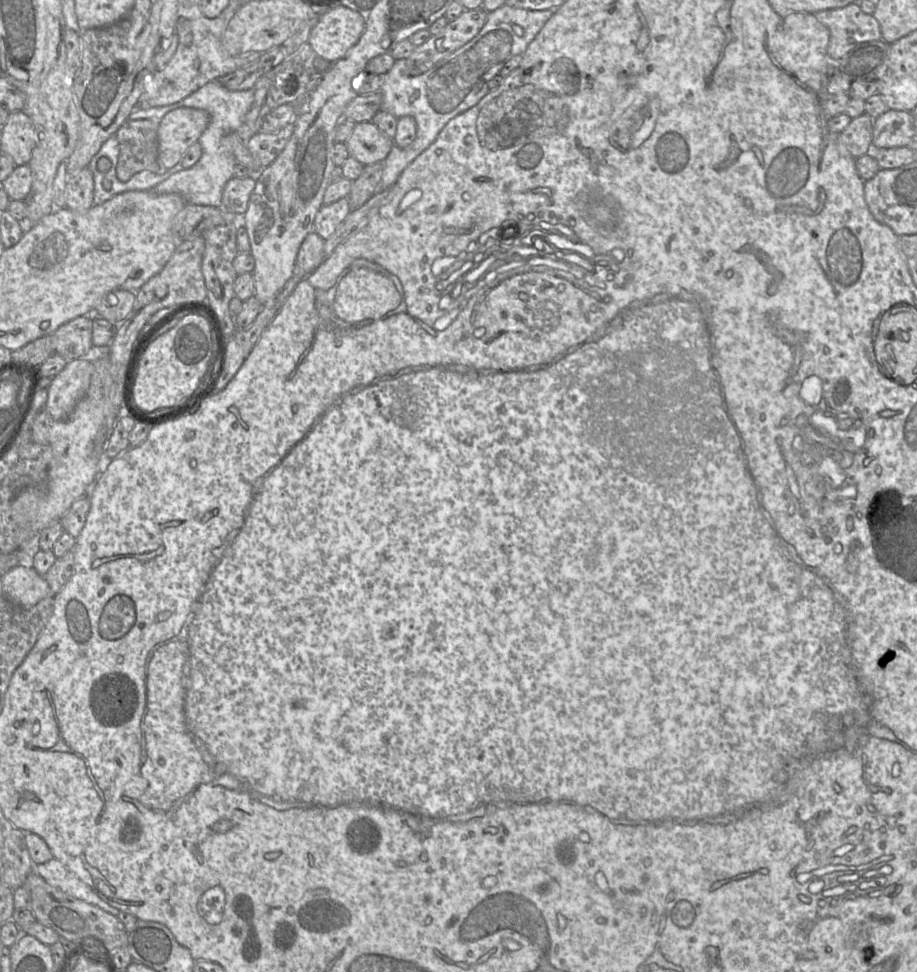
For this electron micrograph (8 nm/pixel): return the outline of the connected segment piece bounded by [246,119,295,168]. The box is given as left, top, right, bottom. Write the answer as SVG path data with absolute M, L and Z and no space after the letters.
M295 119L275 133L258 132L246 143L259 167L268 167L282 152L295 127Z

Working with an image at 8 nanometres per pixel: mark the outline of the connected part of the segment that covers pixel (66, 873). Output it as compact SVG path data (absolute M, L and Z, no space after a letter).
M55 858L35 865L33 872L39 874L51 886L62 890L72 897L96 905L115 917L120 915L120 910L104 902L88 884Z

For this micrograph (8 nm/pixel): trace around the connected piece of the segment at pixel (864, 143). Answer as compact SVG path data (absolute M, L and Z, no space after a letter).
M864 113L851 120L849 125L840 133L840 142L853 158L859 158L871 152L872 131L874 119Z

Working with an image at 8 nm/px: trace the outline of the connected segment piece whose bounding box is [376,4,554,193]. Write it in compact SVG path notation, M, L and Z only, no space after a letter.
M504 4L489 13L485 25L472 40L442 59L429 71L418 76L409 76L407 59L400 59L395 60L390 71L380 74L380 110L397 119L403 116L413 117L417 132L415 140L409 146L400 148L393 145L382 163L382 178L376 193L391 188L404 169L435 141L452 118L475 106L490 91L489 82L496 75L500 75L500 70L512 57L523 55L553 12L554 9L527 10Z

